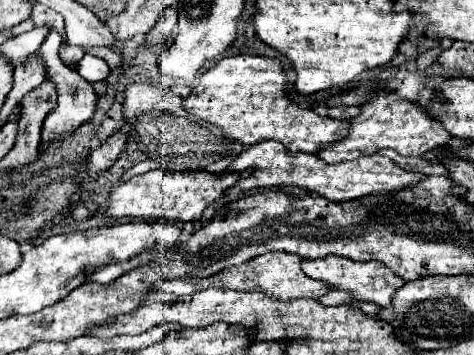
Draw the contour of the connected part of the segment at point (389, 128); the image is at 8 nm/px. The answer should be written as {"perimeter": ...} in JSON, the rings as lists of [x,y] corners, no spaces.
{"perimeter":[[[387,92],[387,94],[379,94],[379,96],[371,98],[369,102],[365,102],[361,106],[361,114],[355,116],[351,122],[349,136],[343,138],[341,142],[335,142],[335,144],[327,146],[325,150],[321,150],[319,158],[323,158],[325,162],[337,164],[337,162],[359,158],[359,156],[351,156],[351,152],[369,156],[381,148],[391,148],[391,150],[399,152],[401,156],[419,156],[419,154],[445,146],[449,138],[451,138],[451,134],[443,128],[443,124],[439,124],[439,120],[435,120],[427,112],[427,108],[423,104],[407,100],[395,92]]]}

